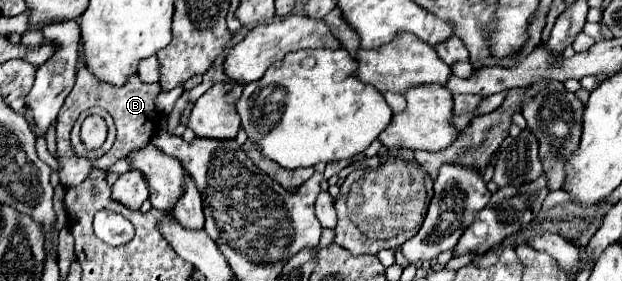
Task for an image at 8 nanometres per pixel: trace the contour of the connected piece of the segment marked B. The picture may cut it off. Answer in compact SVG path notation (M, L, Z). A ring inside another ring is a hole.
M80 67L80 69L78 69L78 77L76 77L76 85L74 85L74 89L70 91L70 95L66 97L66 101L64 101L62 109L60 109L60 115L58 115L58 119L56 119L58 157L60 157L60 161L62 161L60 183L62 183L64 187L72 187L72 185L78 185L80 181L84 181L84 177L90 173L90 163L84 163L84 159L76 157L74 151L72 151L72 147L70 147L70 129L72 129L72 125L76 123L78 115L80 115L84 109L94 107L94 105L100 105L100 107L104 107L104 109L114 117L114 121L116 121L116 131L118 131L118 133L116 133L116 141L114 141L112 149L110 149L106 155L102 155L100 159L96 159L96 163L94 163L98 169L108 169L108 167L112 167L118 159L126 157L128 153L132 153L132 151L136 151L136 149L140 149L140 147L144 147L144 145L148 145L148 143L152 141L152 135L154 135L154 133L152 133L152 129L148 131L148 123L150 123L152 119L156 119L156 123L160 121L160 115L158 115L158 111L156 111L156 97L160 95L160 91L162 91L162 89L160 89L160 83L142 83L138 75L128 77L128 81L126 81L124 85L120 85L120 87L116 87L116 85L106 85L104 81L98 81L98 79L90 73L90 69Z

